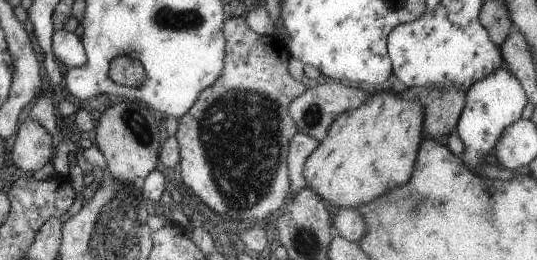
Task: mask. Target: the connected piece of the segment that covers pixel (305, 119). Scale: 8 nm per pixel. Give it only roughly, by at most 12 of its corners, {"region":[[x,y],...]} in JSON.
{"region":[[322,79],[289,105],[298,131],[324,140],[333,120],[370,93]]}

